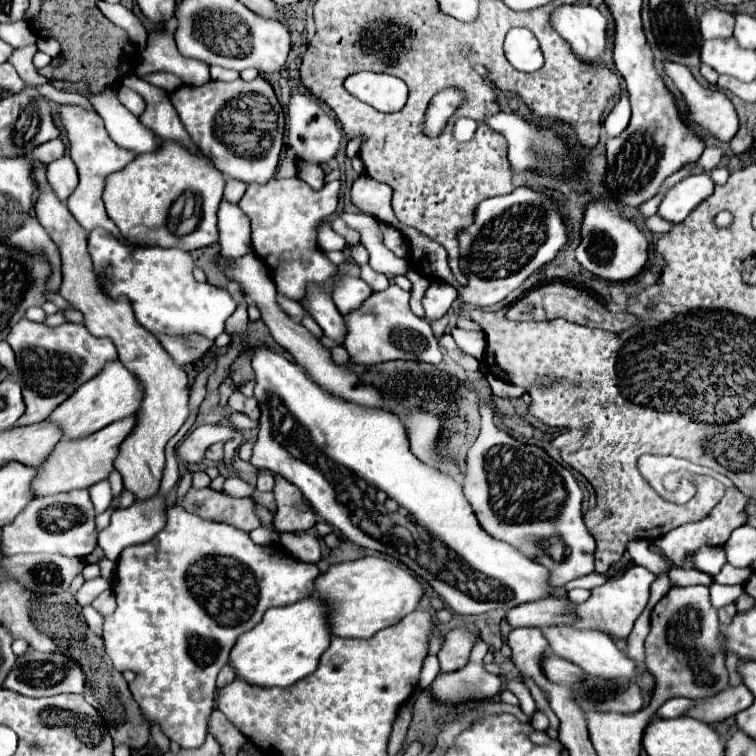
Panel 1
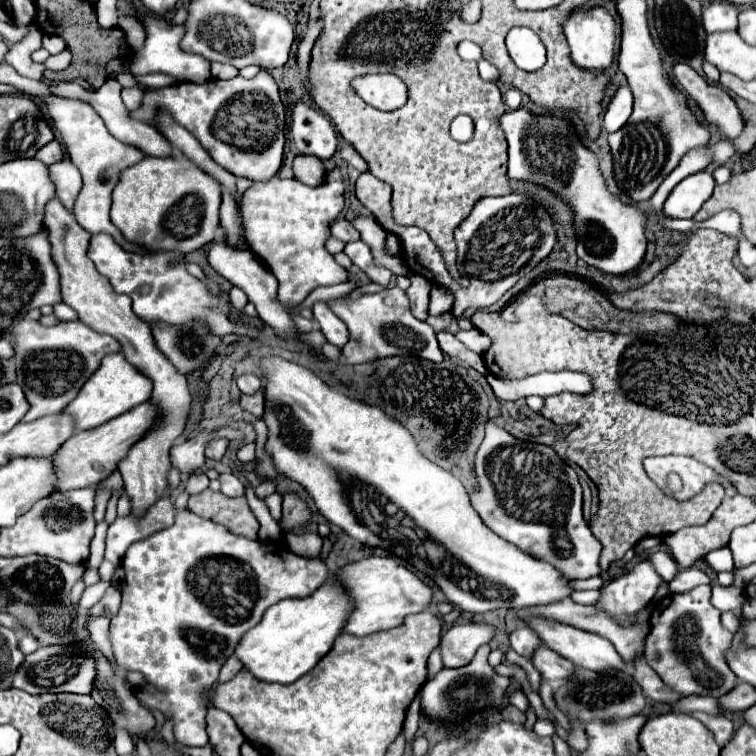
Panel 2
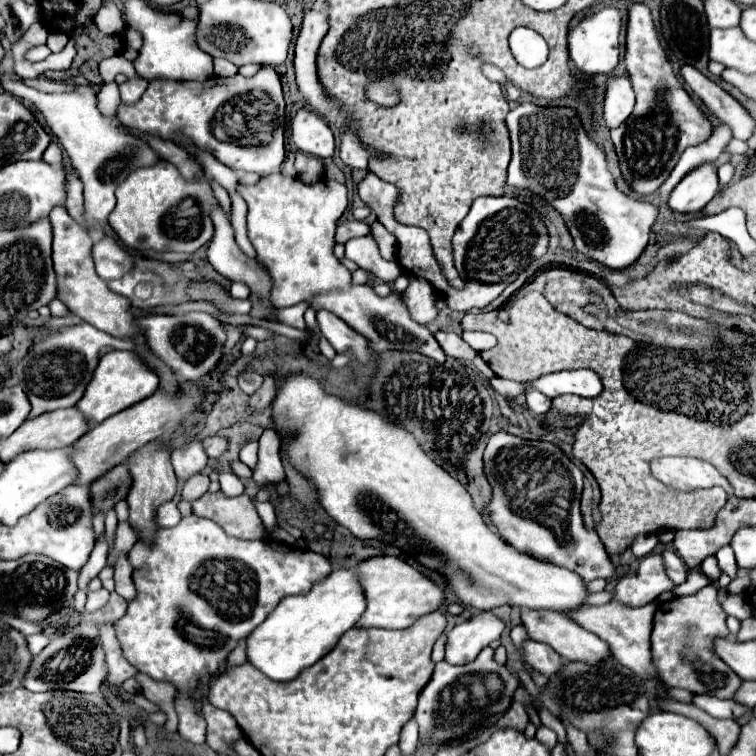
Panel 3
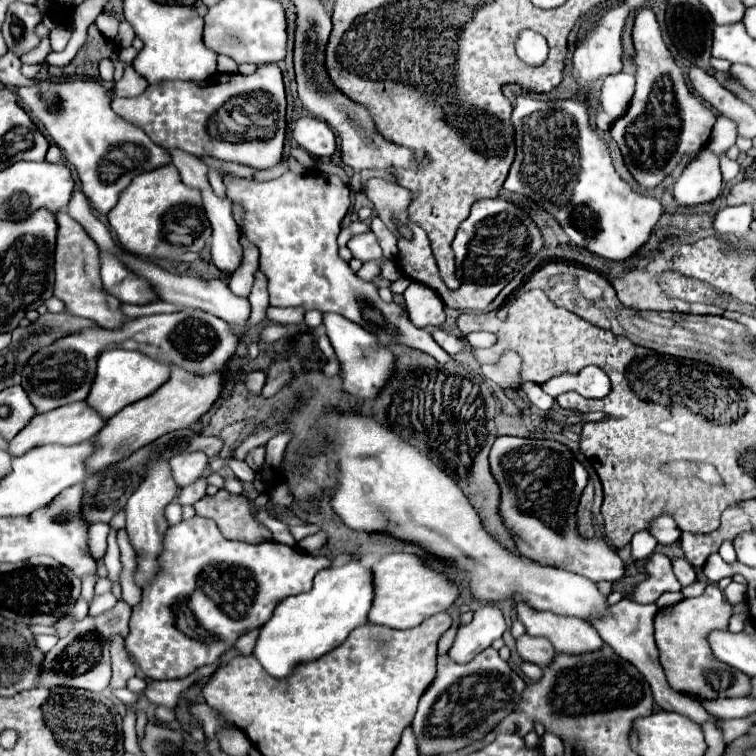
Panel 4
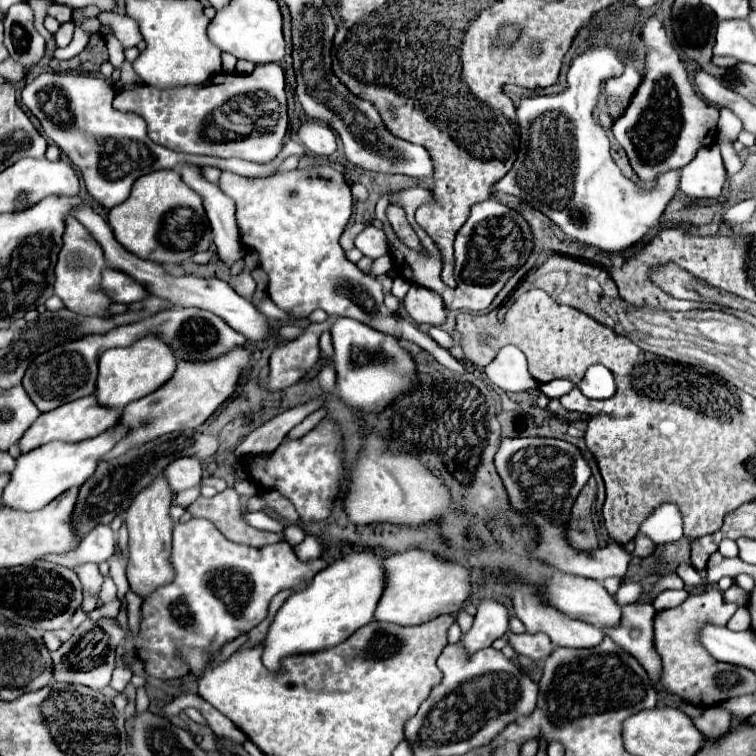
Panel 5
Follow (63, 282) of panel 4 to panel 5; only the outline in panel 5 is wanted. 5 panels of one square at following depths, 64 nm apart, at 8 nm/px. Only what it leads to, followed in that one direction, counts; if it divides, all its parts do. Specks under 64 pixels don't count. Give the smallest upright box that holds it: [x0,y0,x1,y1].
[54,216,112,318]

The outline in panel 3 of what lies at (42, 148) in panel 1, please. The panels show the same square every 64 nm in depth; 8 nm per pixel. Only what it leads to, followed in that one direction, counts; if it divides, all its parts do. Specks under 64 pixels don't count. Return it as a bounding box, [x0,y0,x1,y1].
[42,142,62,166]

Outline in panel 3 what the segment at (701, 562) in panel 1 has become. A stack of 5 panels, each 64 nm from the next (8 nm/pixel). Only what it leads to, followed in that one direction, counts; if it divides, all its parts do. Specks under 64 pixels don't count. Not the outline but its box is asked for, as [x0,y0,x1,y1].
[716,546,736,578]

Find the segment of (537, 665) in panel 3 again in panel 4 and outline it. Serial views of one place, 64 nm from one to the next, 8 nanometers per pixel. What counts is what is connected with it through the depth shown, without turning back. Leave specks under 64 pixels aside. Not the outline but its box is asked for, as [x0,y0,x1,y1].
[516,634,556,668]

